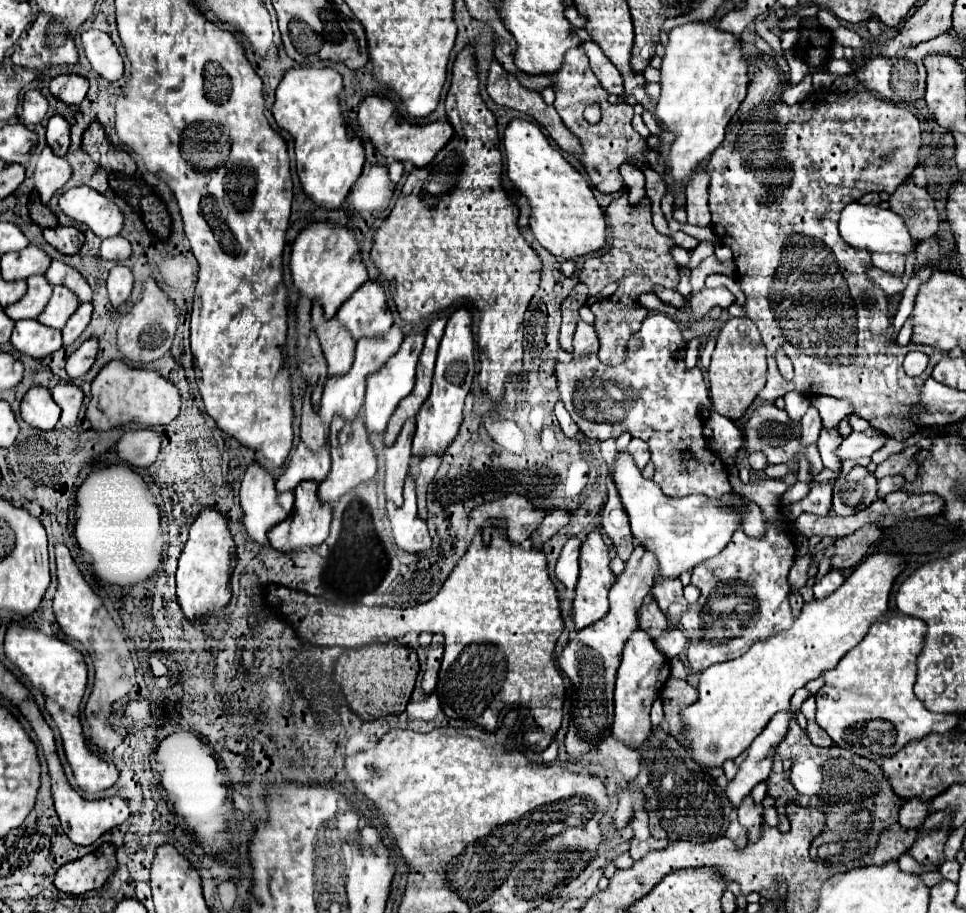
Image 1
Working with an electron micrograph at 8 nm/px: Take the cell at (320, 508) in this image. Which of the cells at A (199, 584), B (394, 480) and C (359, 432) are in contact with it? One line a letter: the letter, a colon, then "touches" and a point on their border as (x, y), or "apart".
A: apart
B: apart
C: touches (319, 496)

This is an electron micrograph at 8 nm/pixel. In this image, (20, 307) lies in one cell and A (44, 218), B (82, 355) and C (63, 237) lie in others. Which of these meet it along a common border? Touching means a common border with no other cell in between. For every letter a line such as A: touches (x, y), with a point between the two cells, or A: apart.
A: apart
B: apart
C: apart

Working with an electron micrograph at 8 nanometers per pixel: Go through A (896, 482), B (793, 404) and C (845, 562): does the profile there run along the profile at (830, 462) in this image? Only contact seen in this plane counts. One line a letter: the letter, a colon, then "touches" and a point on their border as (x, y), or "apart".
A: apart
B: apart
C: apart

